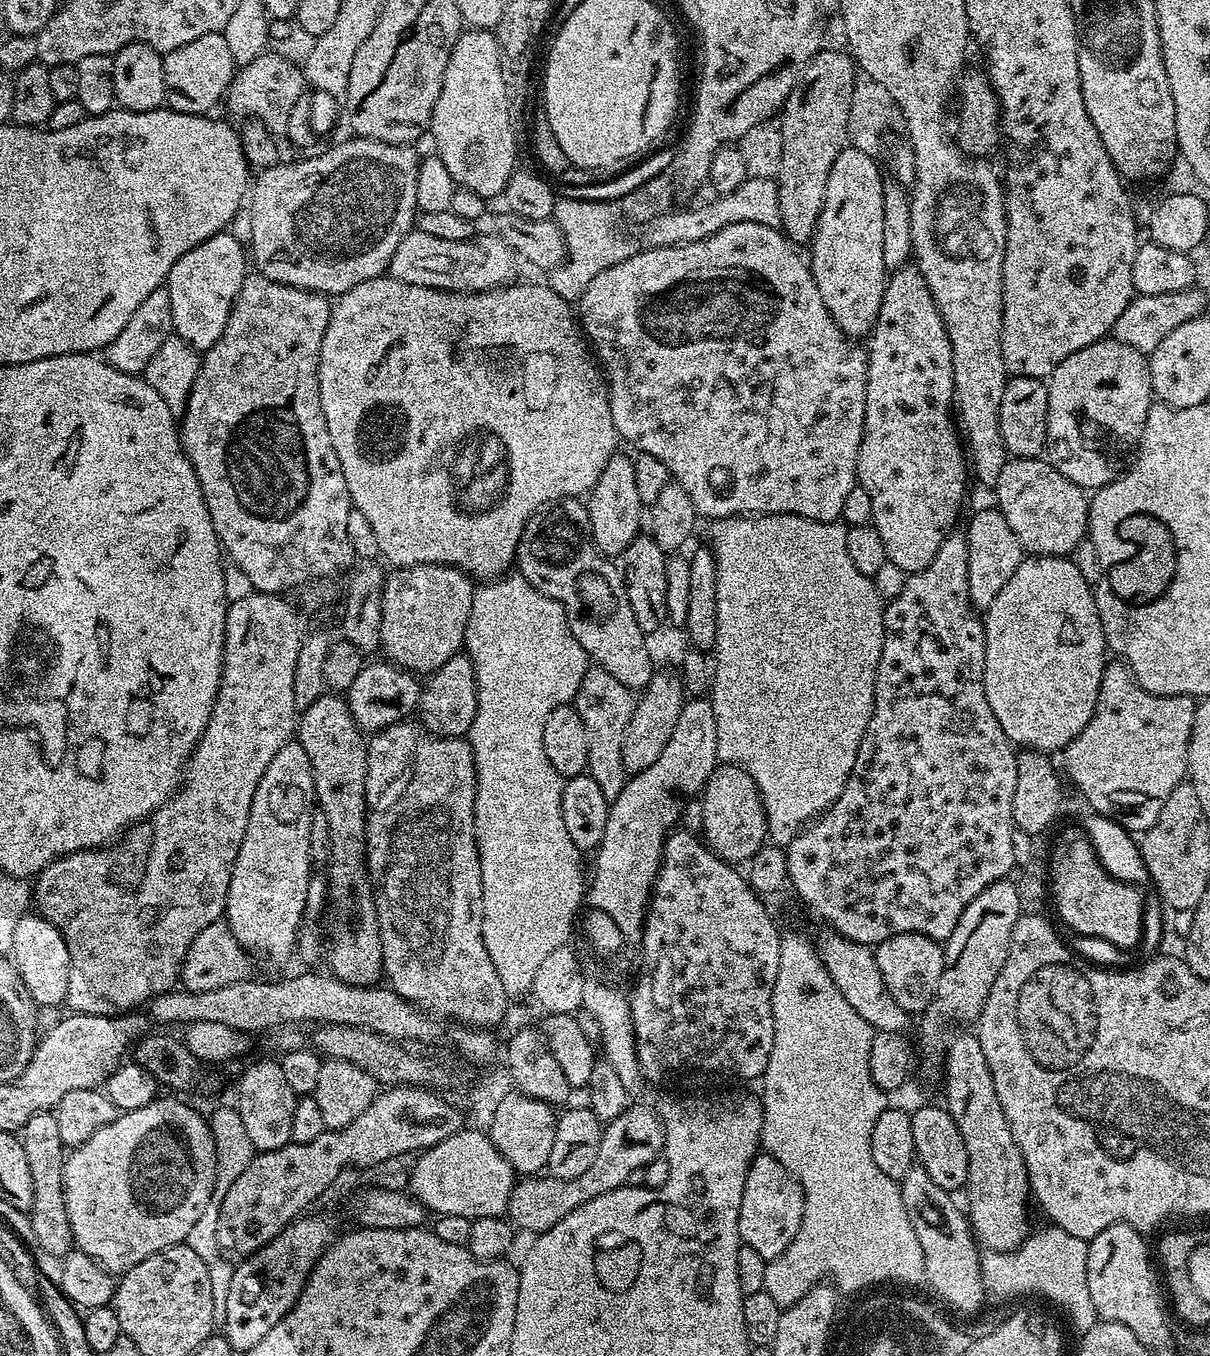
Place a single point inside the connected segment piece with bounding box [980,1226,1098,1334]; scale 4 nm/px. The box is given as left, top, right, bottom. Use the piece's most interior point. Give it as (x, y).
(1052, 1264)

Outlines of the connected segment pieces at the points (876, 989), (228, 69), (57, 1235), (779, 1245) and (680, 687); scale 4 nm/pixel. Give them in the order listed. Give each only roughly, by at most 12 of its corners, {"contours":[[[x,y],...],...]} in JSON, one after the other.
{"contours":[[[845,936],[818,940],[842,998],[875,1031],[904,1032],[875,951]],[[223,32],[163,53],[167,107],[211,113],[238,71]],[[52,1112],[18,1135],[34,1202],[35,1247],[73,1247],[64,1201],[66,1149]],[[757,1154],[746,1174],[740,1239],[766,1261],[802,1226],[804,1191]],[[653,671],[622,738],[635,774],[662,754],[685,699],[675,671]]]}

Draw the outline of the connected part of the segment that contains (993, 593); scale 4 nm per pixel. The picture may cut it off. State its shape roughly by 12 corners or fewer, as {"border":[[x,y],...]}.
{"border":[[995,506],[966,527],[970,598],[986,610],[1026,559]]}

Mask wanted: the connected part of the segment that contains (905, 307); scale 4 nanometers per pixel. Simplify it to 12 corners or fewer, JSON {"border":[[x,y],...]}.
{"border":[[915,266],[868,342],[856,479],[930,566],[970,480],[949,335]]}

